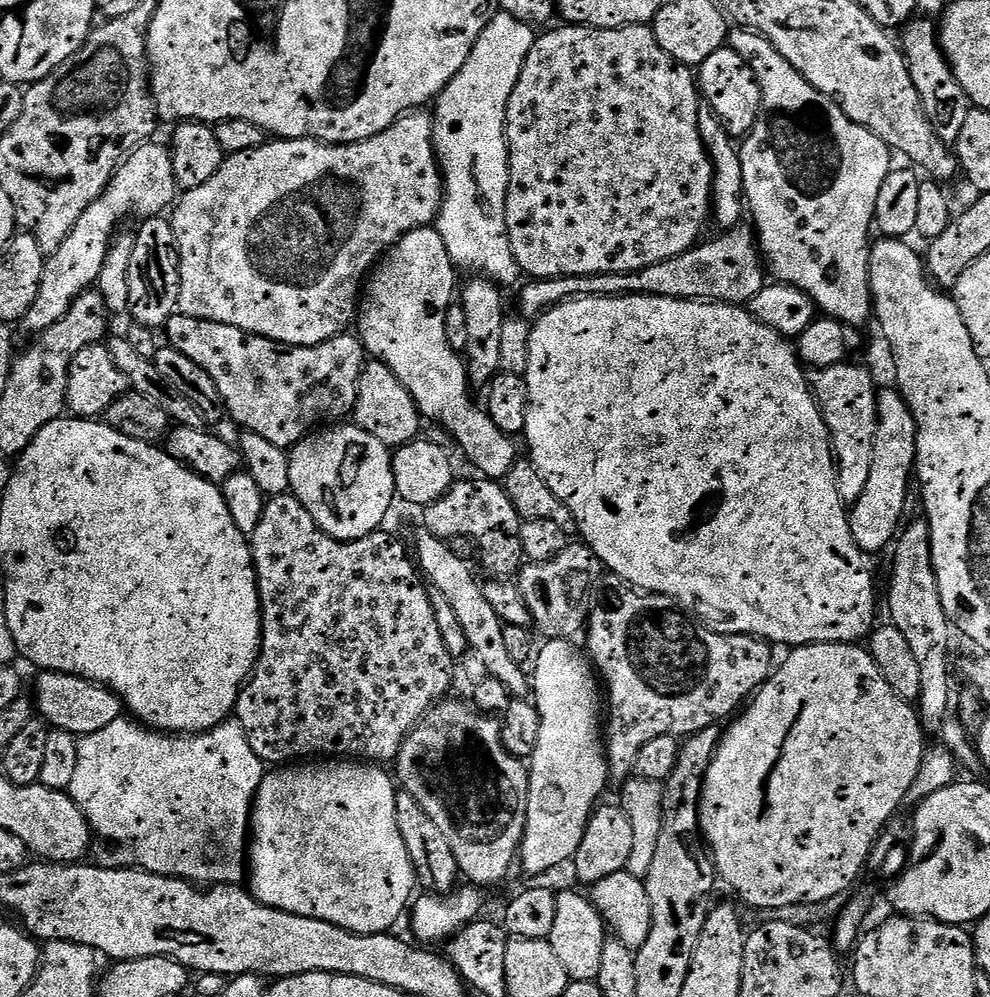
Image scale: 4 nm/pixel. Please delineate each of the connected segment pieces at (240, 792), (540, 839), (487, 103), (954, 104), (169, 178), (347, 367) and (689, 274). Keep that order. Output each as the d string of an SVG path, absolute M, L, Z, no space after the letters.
M121 718L110 722L110 726L102 726L102 730L94 730L94 734L79 737L78 767L70 786L66 789L72 800L84 811L88 823L92 825L93 833L104 840L113 840L122 847L132 847L132 856L137 865L145 872L153 872L159 876L179 876L181 880L190 880L200 886L214 884L231 884L239 881L240 875L246 872L246 849L250 844L250 821L252 819L252 806L256 802L256 791L264 780L266 765L263 760L254 754L248 741L246 730L239 720L229 718L217 728L209 732L195 734L165 734L153 730L132 718Z
M552 638L547 643L541 652L539 649L534 660L534 703L540 711L542 730L538 732L538 746L530 757L528 821L518 853L519 867L524 867L532 876L540 876L559 864L567 865L573 859L587 830L588 820L600 800L598 798L604 787L610 784L606 736L602 731L602 684L598 673L591 659L581 649L580 653L571 639Z
M500 10L491 22L482 30L466 66L444 87L434 109L434 143L436 155L444 182L444 192L452 192L452 200L444 200L440 215L436 219L436 229L447 246L453 264L457 269L464 268L468 274L479 274L489 280L495 280L501 286L512 284L521 279L522 273L512 244L508 238L506 220L506 198L508 197L508 135L506 134L506 110L510 94L520 77L526 54L530 54L537 33L533 25L524 23L511 13Z
M913 19L907 25L908 33L905 34L904 40L902 39L904 59L908 62L908 73L912 76L920 101L924 103L924 112L936 132L936 137L952 146L962 134L962 126L966 126L966 118L969 112L973 111L974 105L966 90L962 90L958 78L952 72L952 65L940 46L937 21L920 19Z
M156 143L142 144L124 157L123 164L113 174L104 193L89 206L82 218L78 218L66 242L62 242L62 246L45 259L38 298L34 298L34 306L30 306L22 321L26 331L39 334L50 330L50 326L54 326L54 322L61 320L66 310L70 310L73 302L99 281L102 268L106 266L106 256L123 220L131 216L156 218L175 205L178 189L172 153L165 145L163 148Z
M179 314L170 317L166 325L167 332L167 343L171 347L186 354L186 358L192 362L198 362L198 366L202 366L202 370L214 378L214 386L218 386L218 394L226 405L226 412L241 424L241 429L266 438L266 442L274 442L274 446L290 450L325 422L343 421L347 417L344 415L347 412L349 415L355 409L366 363L366 349L359 335L341 334L315 346L294 346L238 330L238 326L226 326L222 322Z
M744 222L719 234L721 236L717 240L705 239L697 243L696 247L666 262L646 266L637 272L559 276L553 280L529 279L528 285L520 292L520 308L525 312L521 313L528 318L539 318L554 306L567 300L574 300L577 296L665 296L675 300L706 300L717 304L751 305L752 299L760 293L766 283L766 261L761 253L758 237Z

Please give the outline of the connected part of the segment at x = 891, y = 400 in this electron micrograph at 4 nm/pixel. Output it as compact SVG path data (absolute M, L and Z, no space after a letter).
M895 387L879 393L878 426L874 442L874 462L870 466L870 479L866 481L866 490L858 502L851 505L848 521L854 534L854 542L866 554L880 552L897 539L900 519L904 516L904 507L908 504L908 487L914 484L916 466L916 414L908 401Z

